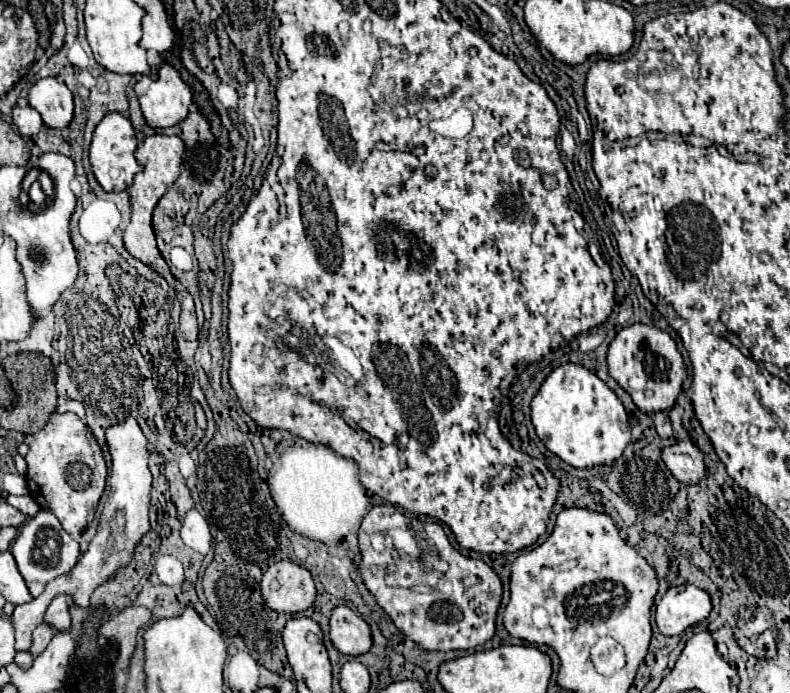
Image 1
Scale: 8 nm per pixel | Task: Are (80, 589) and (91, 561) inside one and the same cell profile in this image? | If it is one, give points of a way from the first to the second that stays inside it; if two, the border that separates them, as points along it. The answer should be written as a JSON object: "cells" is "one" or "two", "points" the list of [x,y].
{"cells":"one","points":[[86,576]]}

